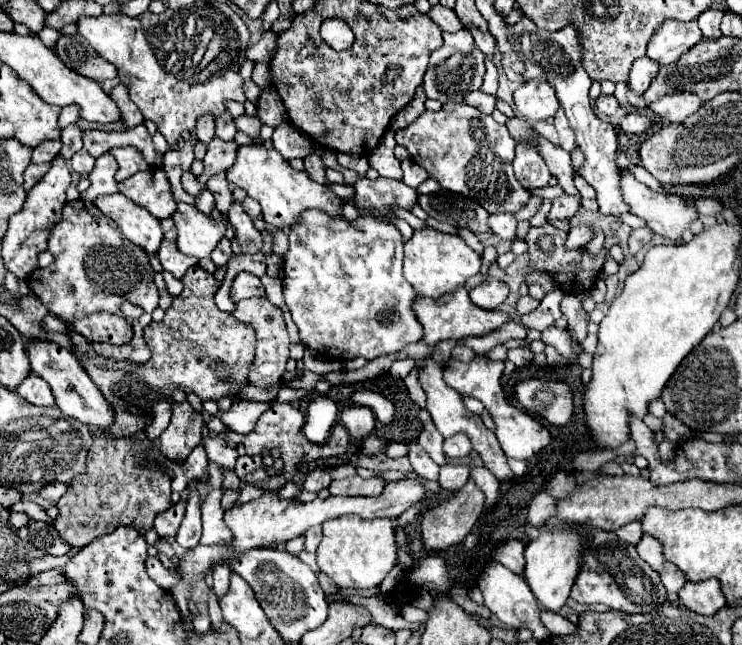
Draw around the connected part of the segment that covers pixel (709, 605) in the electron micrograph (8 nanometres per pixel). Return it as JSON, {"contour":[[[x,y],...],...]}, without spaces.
{"contour":[[[708,578],[706,582],[686,582],[678,592],[678,602],[688,610],[694,610],[704,616],[716,614],[722,606],[726,606],[726,598],[720,590],[720,582],[716,578]]]}

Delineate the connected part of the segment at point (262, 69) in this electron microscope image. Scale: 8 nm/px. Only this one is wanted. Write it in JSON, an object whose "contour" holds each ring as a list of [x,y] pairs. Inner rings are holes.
{"contour":[[[256,62],[254,64],[254,72],[252,72],[252,80],[260,86],[266,88],[270,84],[270,66],[264,62]]]}

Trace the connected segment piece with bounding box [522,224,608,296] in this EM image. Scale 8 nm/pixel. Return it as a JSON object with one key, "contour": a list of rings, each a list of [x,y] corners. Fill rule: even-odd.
{"contour":[[[544,224],[544,226],[538,226],[538,228],[532,226],[530,232],[528,232],[528,236],[526,236],[524,240],[526,240],[526,244],[528,244],[530,264],[526,266],[526,270],[524,270],[522,274],[524,274],[524,276],[528,276],[528,274],[532,274],[532,272],[550,274],[552,280],[558,284],[558,288],[564,290],[564,294],[574,294],[574,296],[576,296],[576,294],[582,294],[582,292],[588,292],[588,290],[594,288],[594,284],[596,284],[596,280],[598,280],[598,276],[600,276],[600,272],[602,272],[602,266],[604,266],[604,262],[606,262],[606,256],[608,256],[608,250],[606,250],[606,248],[604,248],[602,252],[598,252],[598,254],[592,254],[592,252],[588,252],[586,248],[568,250],[568,248],[564,246],[564,242],[566,242],[566,232],[564,232],[564,230],[556,230],[556,228],[550,226],[550,224]],[[544,234],[552,236],[554,242],[556,242],[556,248],[554,248],[552,256],[546,256],[546,254],[540,252],[538,246],[536,246],[536,240],[538,240],[540,236],[544,236]]]}

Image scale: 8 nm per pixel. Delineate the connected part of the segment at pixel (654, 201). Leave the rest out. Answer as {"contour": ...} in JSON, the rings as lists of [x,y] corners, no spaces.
{"contour":[[[620,168],[620,190],[622,190],[622,200],[630,206],[630,212],[640,216],[646,226],[660,234],[660,236],[666,236],[670,240],[680,240],[682,238],[682,232],[690,226],[692,220],[698,218],[698,212],[694,208],[692,202],[682,202],[680,196],[674,196],[674,194],[656,194],[654,190],[650,190],[646,184],[638,182],[634,178],[634,174],[626,168]]]}

